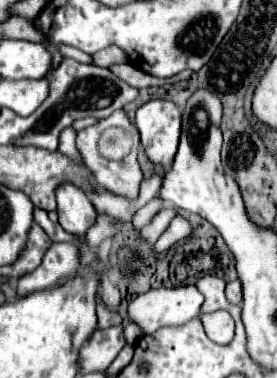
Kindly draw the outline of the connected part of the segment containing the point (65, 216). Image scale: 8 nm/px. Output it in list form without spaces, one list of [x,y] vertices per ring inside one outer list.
[[[61,183],[55,195],[59,225],[65,231],[83,235],[91,225],[95,225],[97,211],[89,201],[89,195],[81,187],[75,187],[73,183]]]

